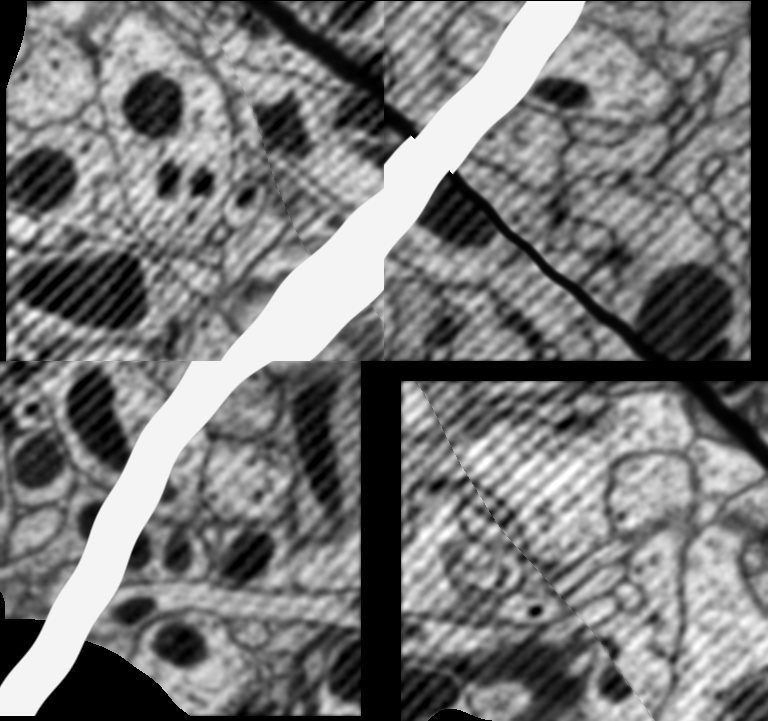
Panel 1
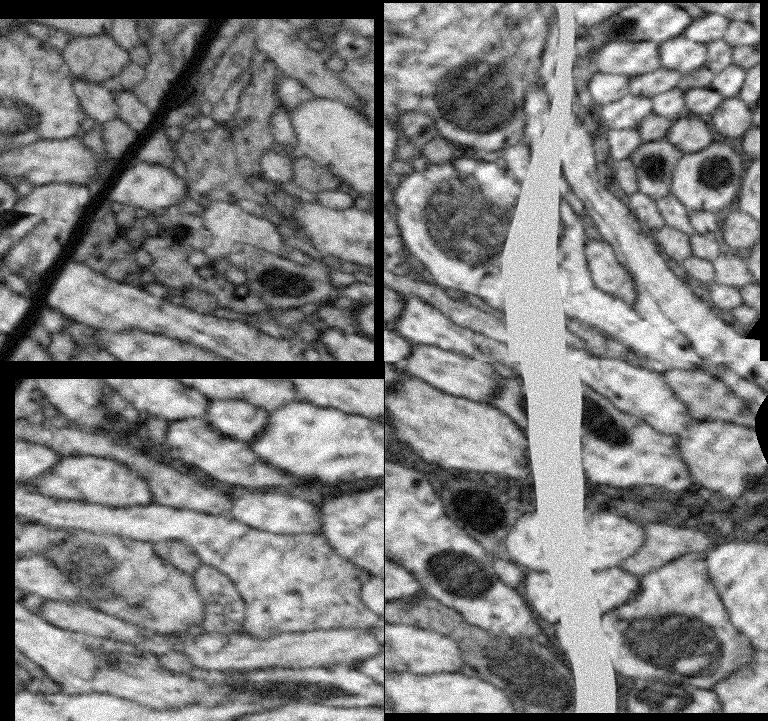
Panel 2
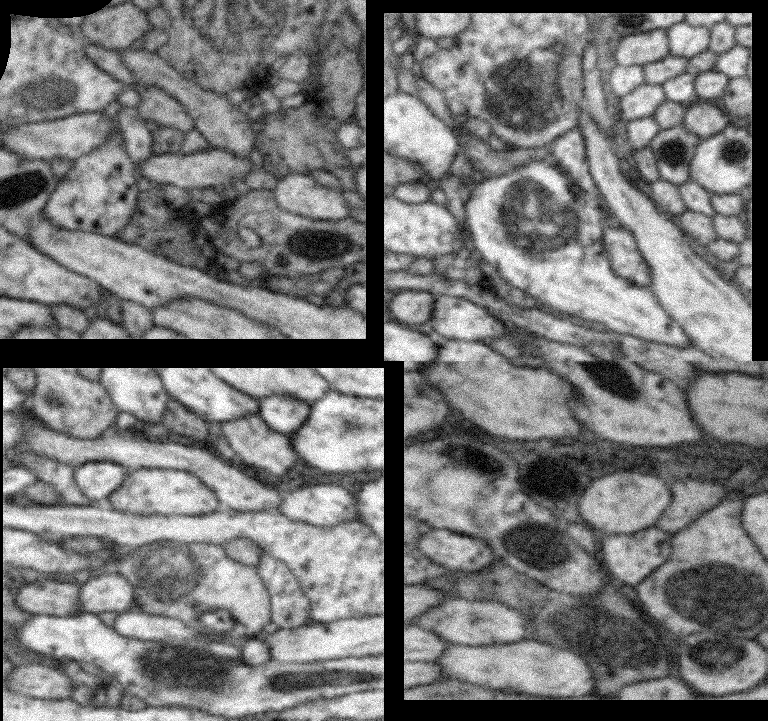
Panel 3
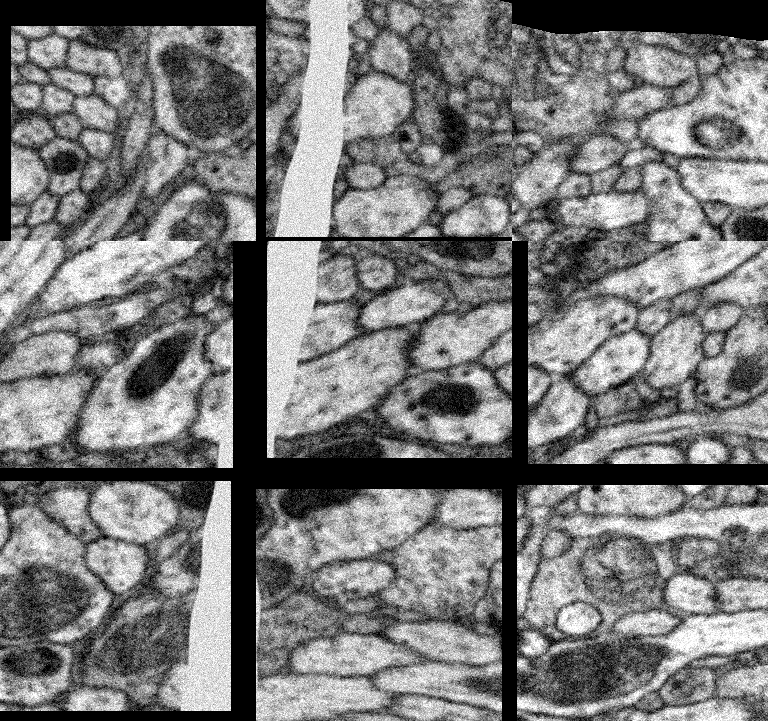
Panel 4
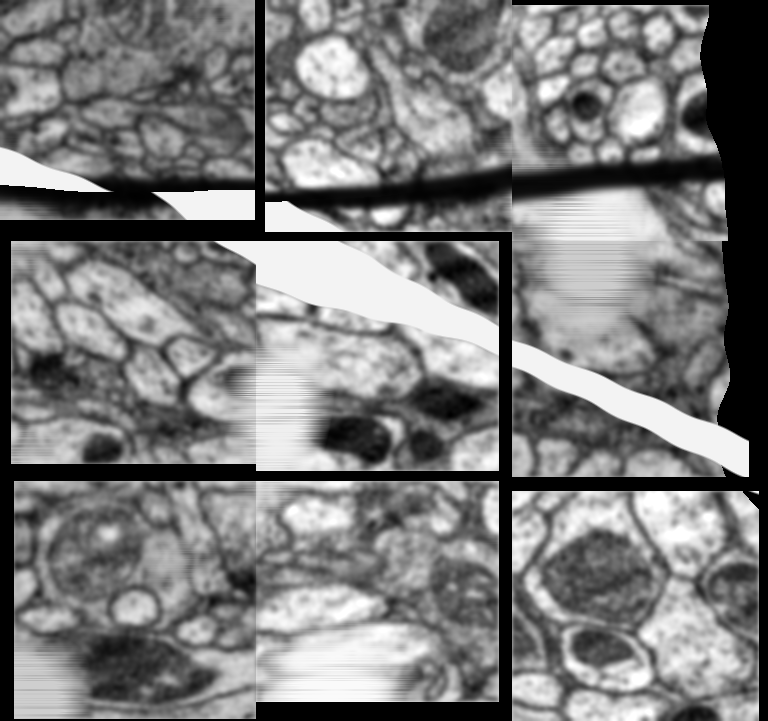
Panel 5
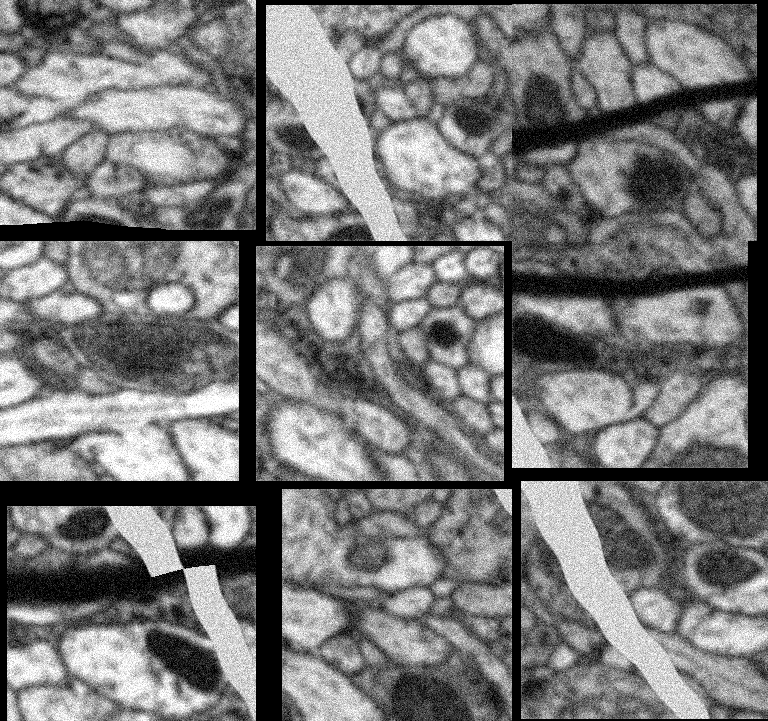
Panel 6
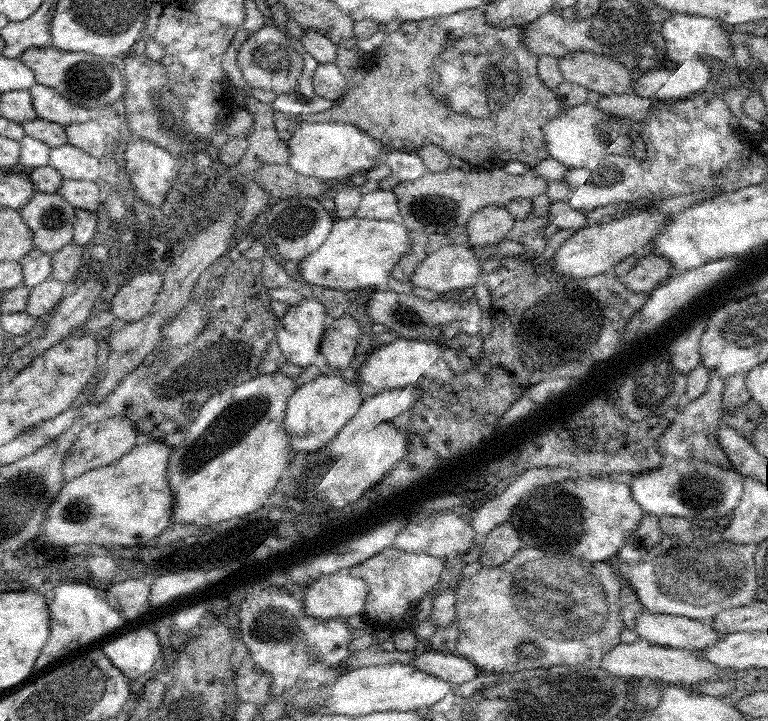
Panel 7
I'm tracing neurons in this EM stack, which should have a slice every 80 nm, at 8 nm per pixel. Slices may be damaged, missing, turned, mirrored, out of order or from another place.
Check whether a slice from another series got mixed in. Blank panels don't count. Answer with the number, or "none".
1

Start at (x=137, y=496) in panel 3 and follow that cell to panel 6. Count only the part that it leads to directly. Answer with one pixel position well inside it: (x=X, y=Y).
(x=614, y=177)

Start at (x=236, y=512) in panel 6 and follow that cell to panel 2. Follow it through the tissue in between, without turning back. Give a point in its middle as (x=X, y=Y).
(x=639, y=391)

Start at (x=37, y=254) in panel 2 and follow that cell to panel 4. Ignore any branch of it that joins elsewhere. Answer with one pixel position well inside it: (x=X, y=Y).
(x=678, y=232)

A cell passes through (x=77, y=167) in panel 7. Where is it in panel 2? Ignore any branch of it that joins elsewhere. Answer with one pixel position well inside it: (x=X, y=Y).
(x=624, y=116)

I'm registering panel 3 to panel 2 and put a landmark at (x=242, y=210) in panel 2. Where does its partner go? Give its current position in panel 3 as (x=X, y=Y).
(x=317, y=181)

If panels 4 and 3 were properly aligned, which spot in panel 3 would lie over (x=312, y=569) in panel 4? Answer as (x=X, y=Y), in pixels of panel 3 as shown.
(x=487, y=536)

